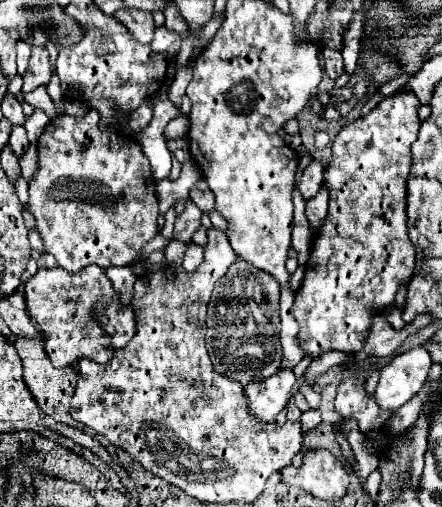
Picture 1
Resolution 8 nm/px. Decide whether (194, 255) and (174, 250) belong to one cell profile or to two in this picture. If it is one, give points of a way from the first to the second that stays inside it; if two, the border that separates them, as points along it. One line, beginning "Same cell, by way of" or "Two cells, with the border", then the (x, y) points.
Two cells, with the border (181, 265), (183, 263), (188, 243)

